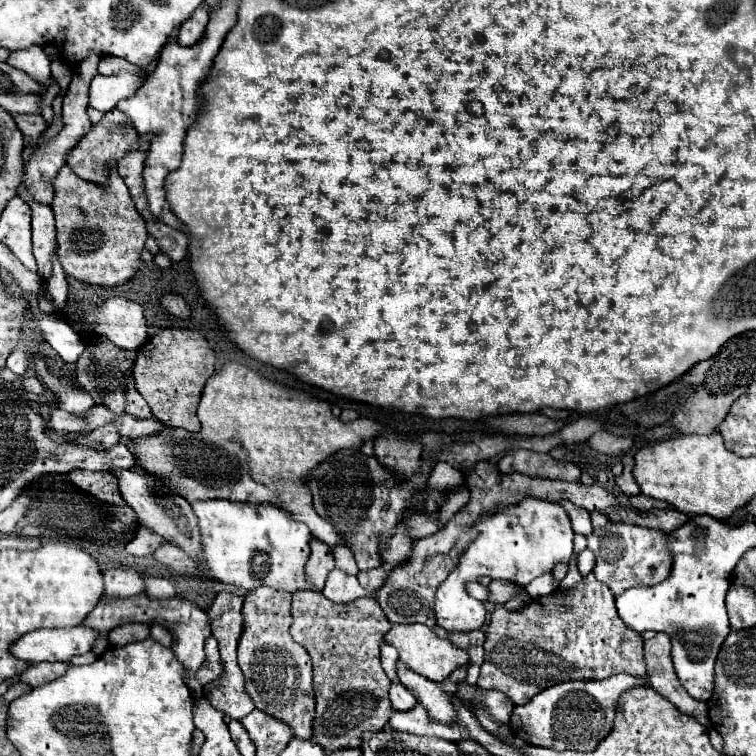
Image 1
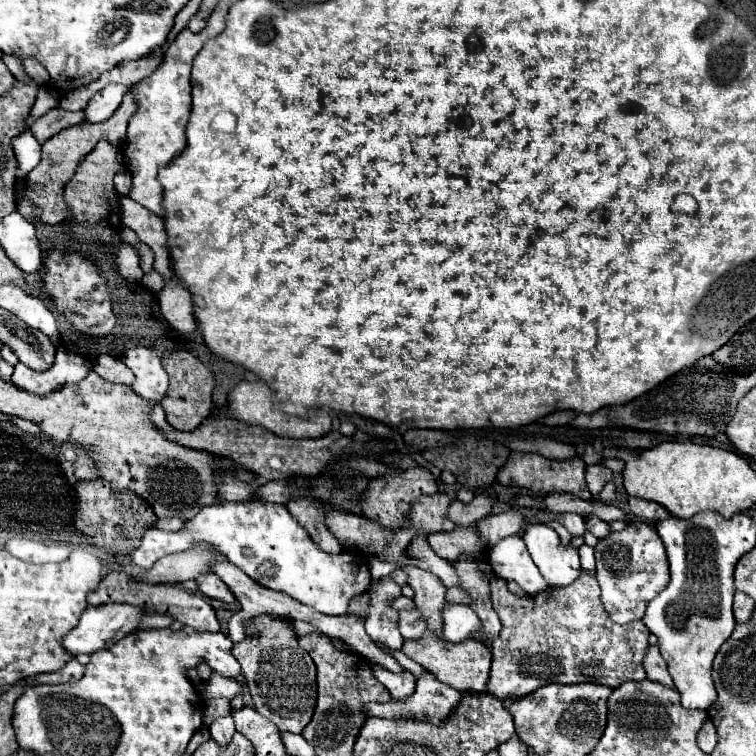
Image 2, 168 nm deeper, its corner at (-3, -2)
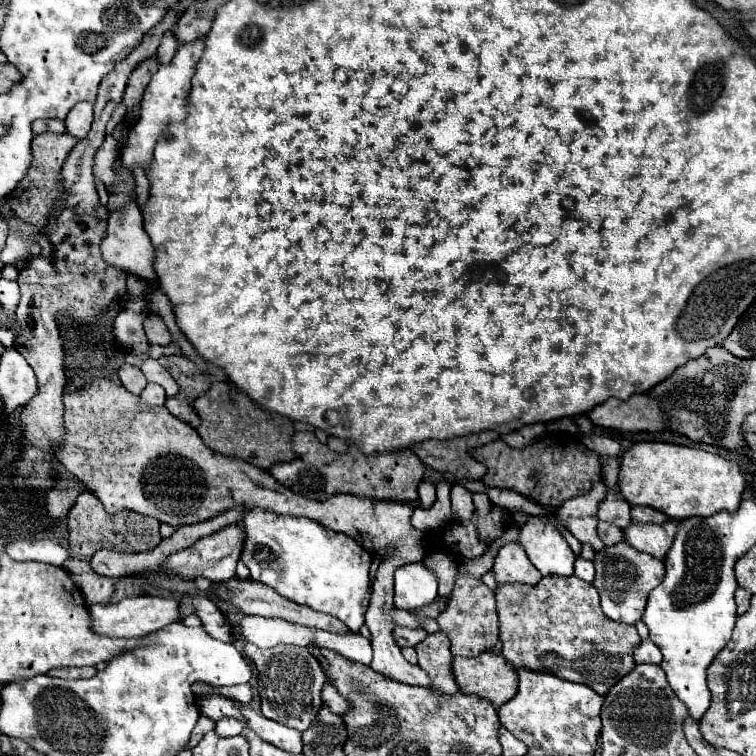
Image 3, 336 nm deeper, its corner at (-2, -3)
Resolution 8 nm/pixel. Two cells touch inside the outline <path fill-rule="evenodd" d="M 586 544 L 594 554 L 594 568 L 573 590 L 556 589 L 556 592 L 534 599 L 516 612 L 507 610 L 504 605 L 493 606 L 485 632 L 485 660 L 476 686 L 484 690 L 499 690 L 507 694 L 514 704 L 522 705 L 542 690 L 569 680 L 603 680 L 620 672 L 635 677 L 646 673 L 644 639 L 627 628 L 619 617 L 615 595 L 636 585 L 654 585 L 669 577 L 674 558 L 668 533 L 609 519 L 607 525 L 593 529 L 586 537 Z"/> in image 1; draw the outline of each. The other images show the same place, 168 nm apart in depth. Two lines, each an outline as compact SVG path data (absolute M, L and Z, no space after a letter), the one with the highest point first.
M609 519L607 525L593 529L586 537L586 544L595 558L592 574L607 585L614 595L622 594L636 585L654 585L665 580L674 564L668 533L658 529Z
M592 573L583 577L573 590L556 589L556 592L534 599L516 612L507 610L504 605L493 606L487 624L485 660L476 686L484 690L499 690L516 705L527 704L542 690L569 680L603 680L620 672L635 677L646 673L644 639L625 626L619 617L614 593Z

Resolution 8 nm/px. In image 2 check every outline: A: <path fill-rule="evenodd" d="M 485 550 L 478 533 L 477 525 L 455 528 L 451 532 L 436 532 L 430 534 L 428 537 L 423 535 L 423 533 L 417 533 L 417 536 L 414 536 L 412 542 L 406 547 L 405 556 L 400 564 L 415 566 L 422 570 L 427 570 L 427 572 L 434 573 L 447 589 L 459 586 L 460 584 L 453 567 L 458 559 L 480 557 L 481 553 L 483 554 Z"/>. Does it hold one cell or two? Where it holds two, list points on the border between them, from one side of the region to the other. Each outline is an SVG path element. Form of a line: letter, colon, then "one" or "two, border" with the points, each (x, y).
A: two, border (427, 537), (429, 546), (438, 555), (453, 564)

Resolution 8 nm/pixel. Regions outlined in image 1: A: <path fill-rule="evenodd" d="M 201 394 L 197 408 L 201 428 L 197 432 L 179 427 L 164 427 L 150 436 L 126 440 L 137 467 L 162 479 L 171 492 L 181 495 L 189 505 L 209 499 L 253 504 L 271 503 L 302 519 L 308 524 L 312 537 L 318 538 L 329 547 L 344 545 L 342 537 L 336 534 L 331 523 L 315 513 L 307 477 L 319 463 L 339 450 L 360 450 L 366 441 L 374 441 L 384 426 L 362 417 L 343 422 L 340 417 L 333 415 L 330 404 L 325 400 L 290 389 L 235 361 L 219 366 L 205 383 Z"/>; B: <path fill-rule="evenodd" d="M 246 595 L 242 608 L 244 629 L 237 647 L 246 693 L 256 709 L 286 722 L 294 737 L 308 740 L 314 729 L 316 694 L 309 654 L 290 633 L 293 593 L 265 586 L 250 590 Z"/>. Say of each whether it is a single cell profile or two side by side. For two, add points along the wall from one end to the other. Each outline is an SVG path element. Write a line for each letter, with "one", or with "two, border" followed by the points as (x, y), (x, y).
A: one
B: one

